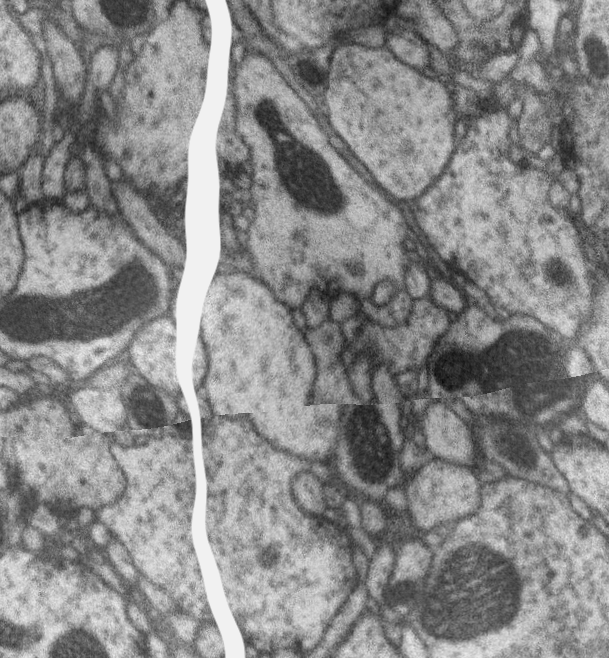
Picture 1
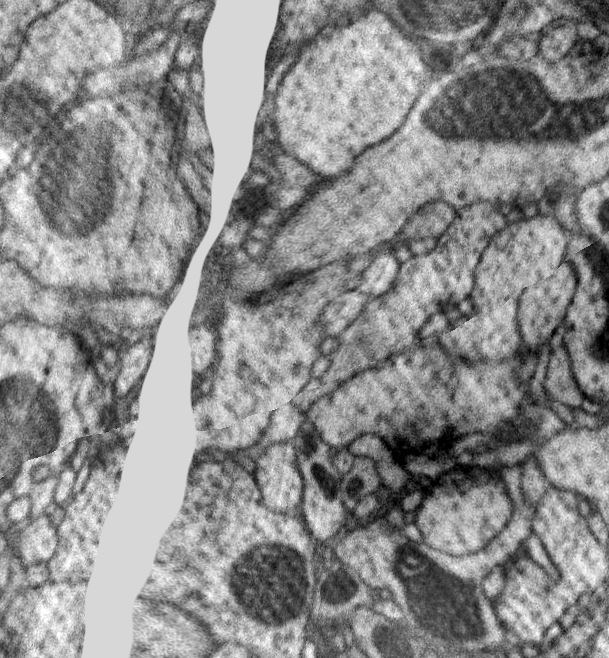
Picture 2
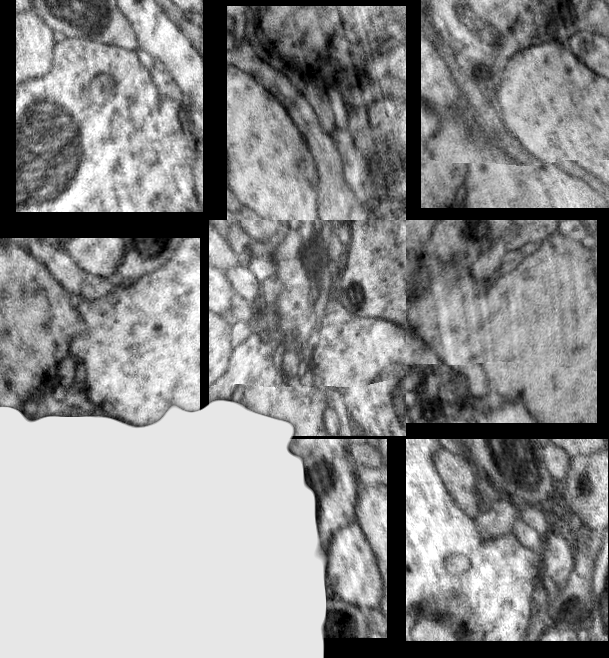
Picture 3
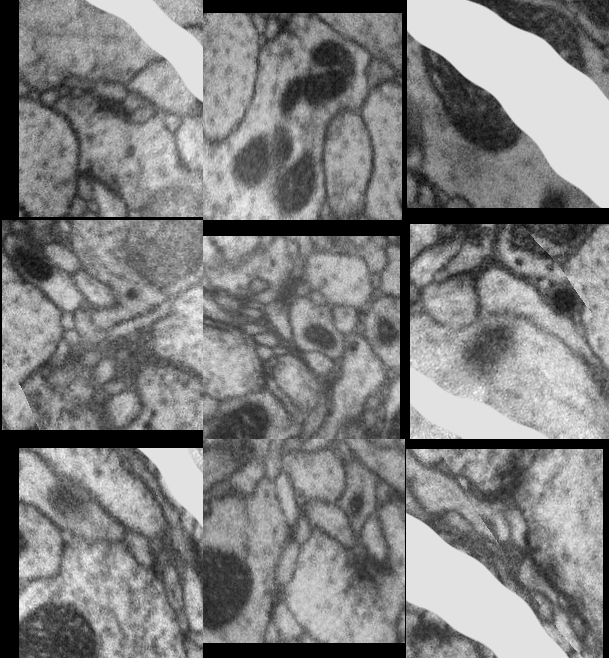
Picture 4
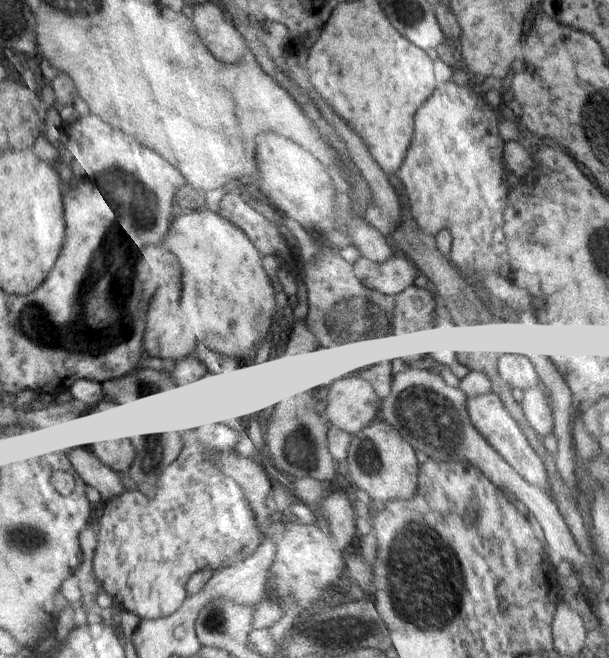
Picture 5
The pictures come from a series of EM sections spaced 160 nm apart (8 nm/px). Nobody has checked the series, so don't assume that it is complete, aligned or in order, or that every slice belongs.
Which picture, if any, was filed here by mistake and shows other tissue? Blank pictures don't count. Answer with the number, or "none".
none

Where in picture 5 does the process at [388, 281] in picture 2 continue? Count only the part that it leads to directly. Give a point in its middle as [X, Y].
[397, 276]

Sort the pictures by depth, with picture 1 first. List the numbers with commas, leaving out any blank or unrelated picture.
1, 3, 5, 4, 2

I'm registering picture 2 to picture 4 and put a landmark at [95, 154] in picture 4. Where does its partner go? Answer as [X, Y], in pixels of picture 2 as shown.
[450, 287]

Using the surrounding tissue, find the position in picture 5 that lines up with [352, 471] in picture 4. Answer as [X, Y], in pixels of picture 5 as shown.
[142, 446]

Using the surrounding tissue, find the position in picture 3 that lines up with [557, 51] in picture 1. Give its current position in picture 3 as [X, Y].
[323, 290]

